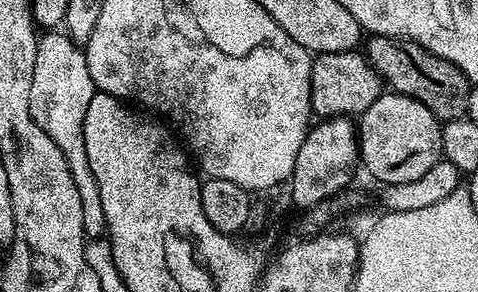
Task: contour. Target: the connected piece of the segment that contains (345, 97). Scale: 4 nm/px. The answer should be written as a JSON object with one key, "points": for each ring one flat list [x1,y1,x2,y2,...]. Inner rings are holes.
{"points":[[359,49,346,52,326,52,313,57,312,71,310,72,310,104,312,113,317,119,364,114,366,108,370,108,370,104,374,104,374,100,378,100,378,96,385,93,385,90,385,84,378,76,378,72,374,72,374,68]]}

